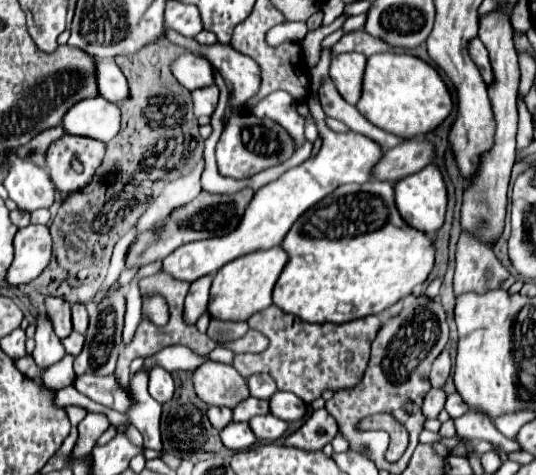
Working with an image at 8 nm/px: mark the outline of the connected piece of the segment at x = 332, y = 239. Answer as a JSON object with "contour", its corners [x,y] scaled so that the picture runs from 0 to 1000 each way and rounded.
{"contour":[[[724,381],[631,394],[560,453],[522,520],[530,520],[537,554],[511,600],[511,642],[578,680],[649,680],[679,663],[709,663],[731,638],[757,625],[776,600],[791,596],[810,562],[806,503],[754,469],[735,427],[731,385]]]}

